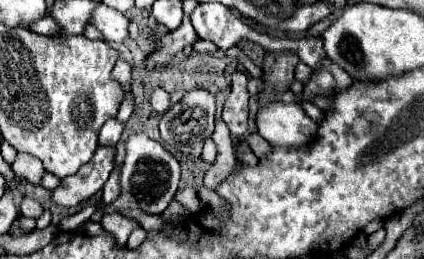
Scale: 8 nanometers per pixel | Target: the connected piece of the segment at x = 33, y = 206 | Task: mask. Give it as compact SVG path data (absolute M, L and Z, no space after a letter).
M25 195L23 197L23 201L21 201L21 213L25 215L25 217L33 217L33 219L37 219L41 213L43 213L43 207L41 207L41 203L37 201L37 199L33 199L33 197L29 197L29 195Z

